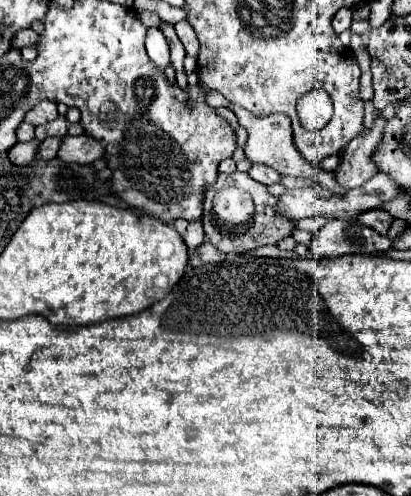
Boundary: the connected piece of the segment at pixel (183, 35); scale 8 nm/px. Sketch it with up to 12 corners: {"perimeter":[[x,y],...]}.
{"perimeter":[[187,21],[175,23],[179,41],[189,57],[197,57],[199,45]]}

